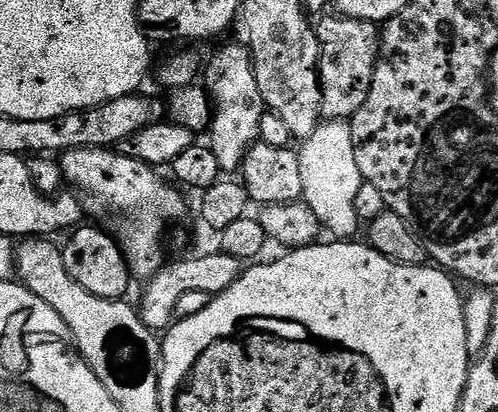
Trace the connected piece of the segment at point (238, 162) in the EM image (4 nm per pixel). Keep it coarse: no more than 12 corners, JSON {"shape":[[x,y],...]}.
{"shape":[[218,49],[202,72],[214,105],[210,147],[243,169],[266,111],[251,51]]}

